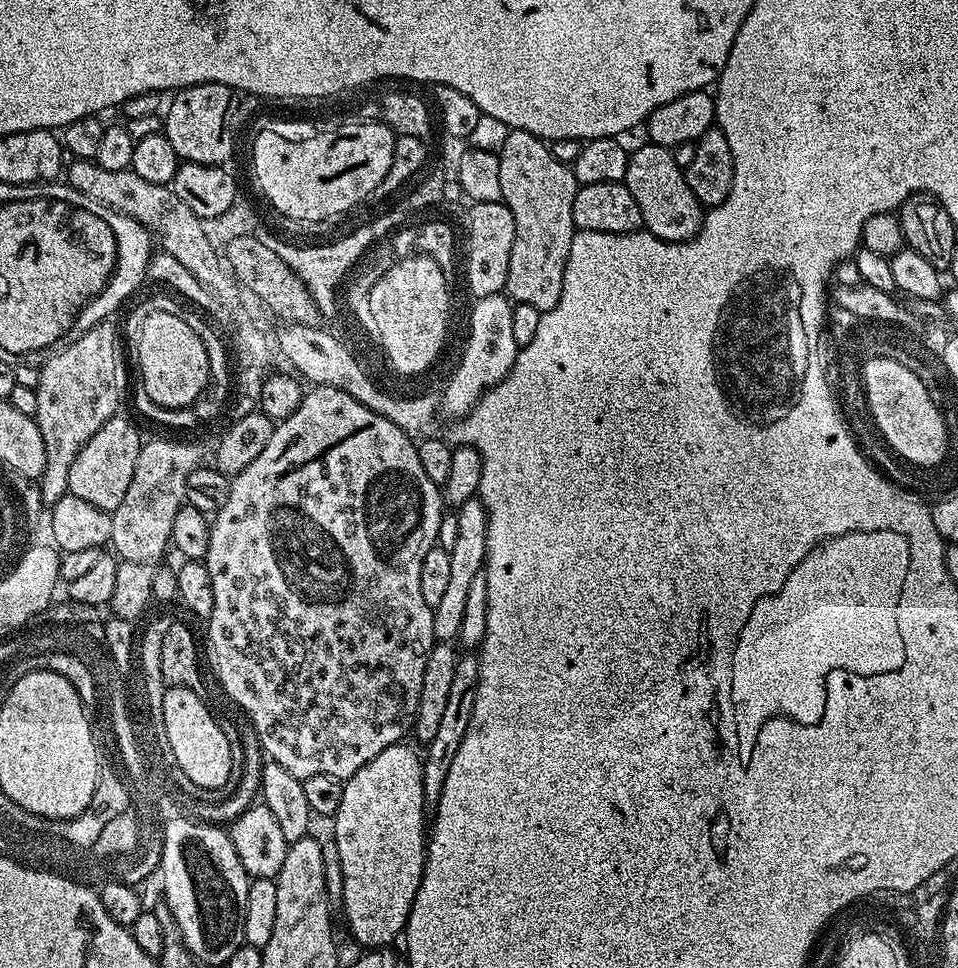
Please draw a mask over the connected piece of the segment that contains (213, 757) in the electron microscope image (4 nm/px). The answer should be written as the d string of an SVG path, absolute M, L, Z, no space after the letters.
M165 687L162 718L166 722L166 738L170 738L170 750L174 750L186 778L199 788L228 788L232 769L230 742L226 742L226 734L222 734L218 722L211 717L210 710L198 698L194 688Z

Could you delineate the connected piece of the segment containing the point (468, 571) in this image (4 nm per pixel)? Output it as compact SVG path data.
M473 498L455 509L458 518L458 538L454 546L448 549L450 554L450 579L448 588L444 591L438 606L432 609L434 618L434 634L437 641L452 642L457 639L462 630L462 617L466 615L466 597L470 594L470 586L474 578L481 575L484 570L484 562L488 558L488 547L486 546L486 526L488 515L484 504L479 498Z

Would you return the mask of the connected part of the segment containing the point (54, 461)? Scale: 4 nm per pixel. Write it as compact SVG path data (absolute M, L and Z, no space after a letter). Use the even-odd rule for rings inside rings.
M111 319L95 324L83 332L72 344L44 361L40 368L40 384L36 389L38 410L36 425L46 446L46 466L38 485L45 505L57 504L69 495L70 466L74 458L102 430L111 416L121 411L120 399L128 388L128 368L124 365L124 346L121 329L112 325Z

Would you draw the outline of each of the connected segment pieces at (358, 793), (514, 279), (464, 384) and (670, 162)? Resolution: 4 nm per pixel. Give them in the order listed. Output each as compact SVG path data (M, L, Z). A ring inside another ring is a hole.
M401 742L394 746L386 746L382 754L377 754L375 758L370 758L358 774L354 774L344 781L342 790L342 806L338 806L338 814L334 818L336 824L336 835L334 841L338 846L339 861L342 862L342 894L339 903L344 904L344 920L348 923L348 932L361 944L361 949L371 950L374 948L386 948L397 943L398 937L403 933L408 924L408 915L414 906L414 898L418 894L418 886L424 877L424 857L426 855L426 809L424 806L424 791L422 790L422 774L424 773L424 762L421 753L415 752L408 745L408 742Z
M517 128L509 131L506 142L498 151L502 181L502 203L514 214L514 246L510 250L510 270L506 274L506 292L515 303L534 306L534 310L549 312L562 298L562 278L566 274L566 258L570 242L577 234L574 226L574 194L578 187L569 165L552 153L551 147L539 136Z
M500 293L477 297L473 303L475 304L470 312L466 346L460 364L444 390L444 404L442 400L443 411L445 408L452 418L467 416L484 393L500 382L513 368L519 352L511 323L511 299Z
M644 142L640 148L629 153L627 172L623 183L630 190L638 210L642 213L645 231L663 241L692 240L701 228L704 207L687 186L683 169L674 160L671 149L660 144Z

